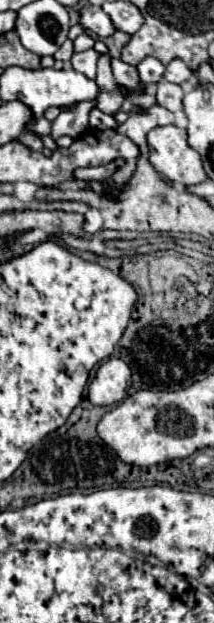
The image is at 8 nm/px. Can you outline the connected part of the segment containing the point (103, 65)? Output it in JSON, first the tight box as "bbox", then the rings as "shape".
{"bbox":[96,54,124,116],"shape":[[[104,54],[100,60],[98,60],[98,86],[102,88],[102,96],[98,96],[96,100],[96,108],[114,116],[122,102],[124,102],[124,88],[116,86],[116,80],[112,76],[112,70],[110,70],[110,56]]]}

